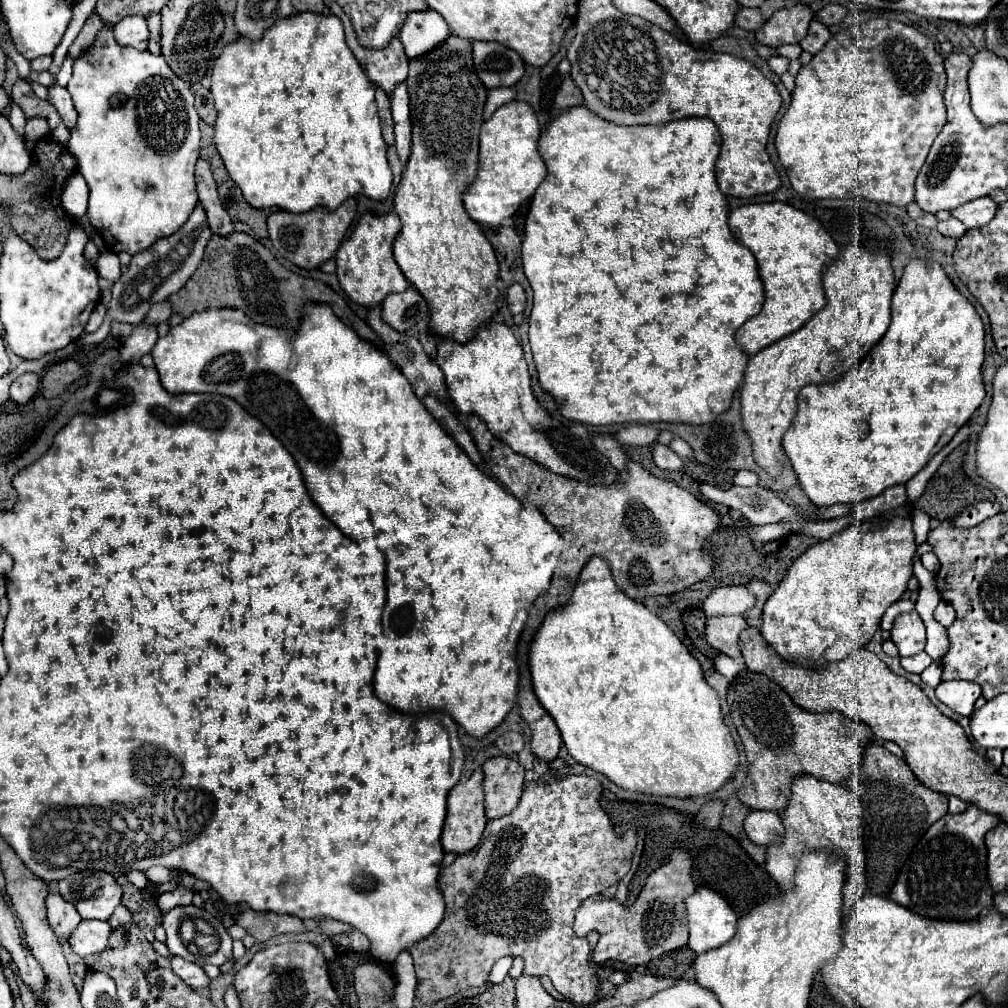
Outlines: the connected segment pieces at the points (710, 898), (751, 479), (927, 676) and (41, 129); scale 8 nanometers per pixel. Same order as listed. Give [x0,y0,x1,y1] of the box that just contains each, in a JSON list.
[[686,887,738,953],[734,471,758,487],[922,663,942,687],[24,117,48,141]]

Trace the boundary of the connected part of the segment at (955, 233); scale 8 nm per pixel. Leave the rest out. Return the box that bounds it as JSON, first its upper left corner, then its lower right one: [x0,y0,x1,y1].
[938,217,966,239]

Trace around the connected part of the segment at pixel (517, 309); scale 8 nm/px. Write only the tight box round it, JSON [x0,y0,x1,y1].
[506,283,526,313]

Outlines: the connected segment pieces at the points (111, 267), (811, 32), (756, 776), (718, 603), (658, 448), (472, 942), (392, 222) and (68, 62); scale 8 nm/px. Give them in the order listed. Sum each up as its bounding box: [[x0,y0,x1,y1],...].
[[96,251,122,281],[800,19,830,55],[728,671,872,813],[704,585,756,619],[654,443,684,471],[408,775,636,1005],[336,213,410,307],[56,57,74,85]]

